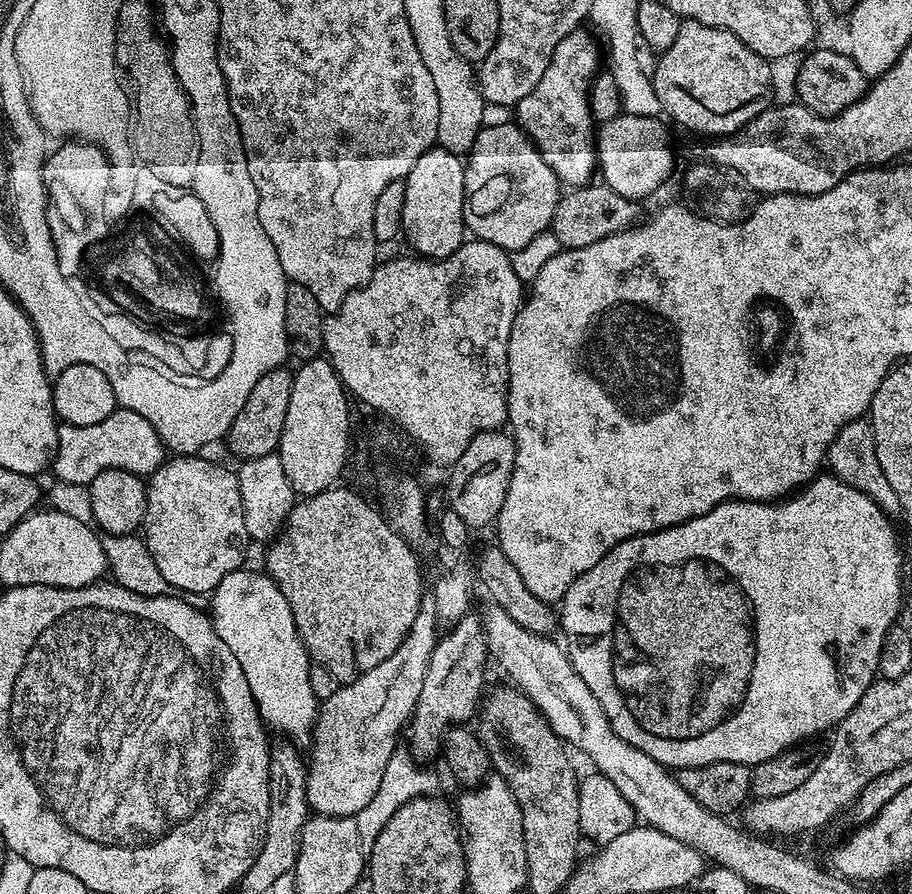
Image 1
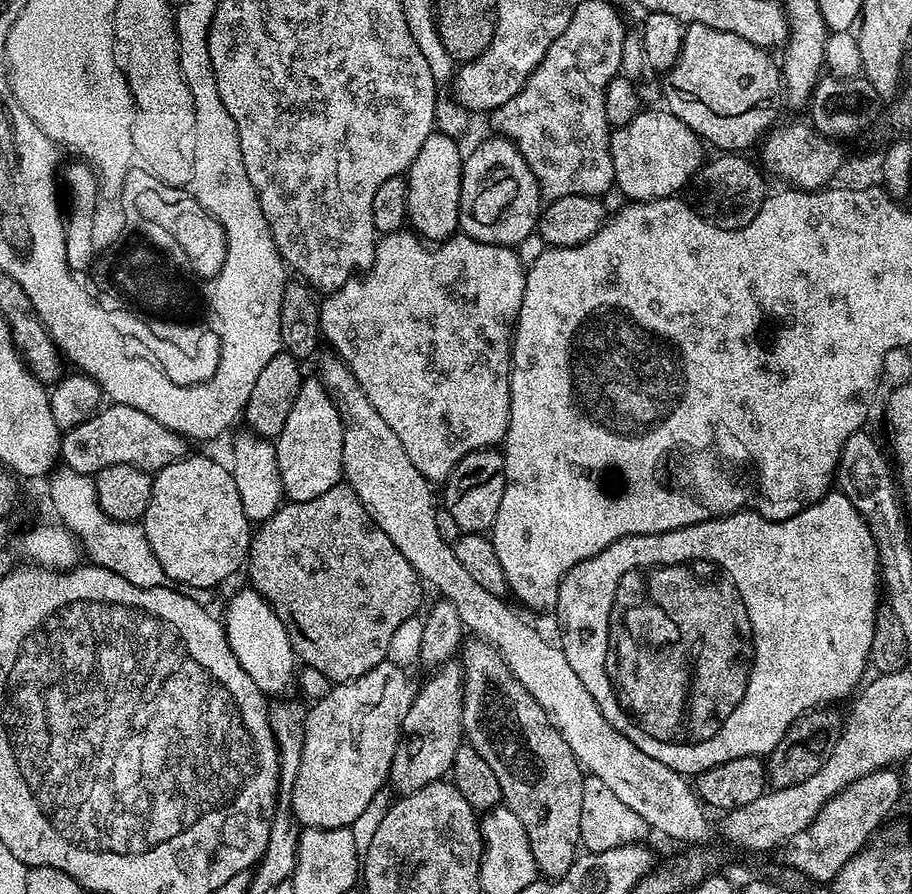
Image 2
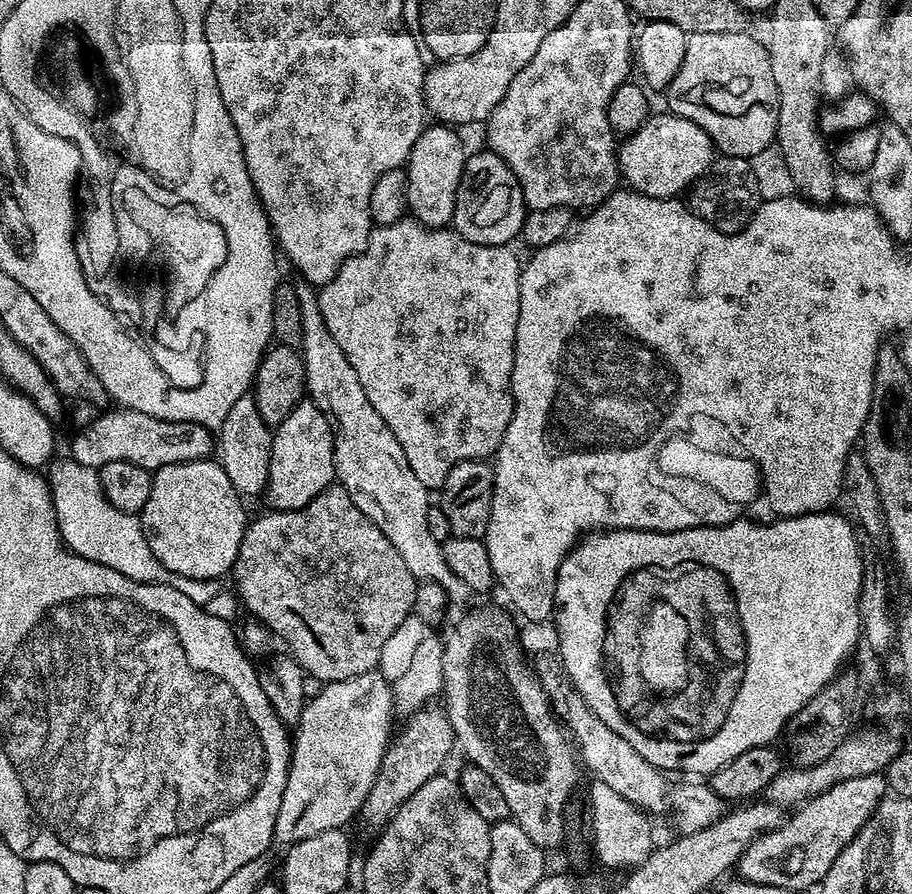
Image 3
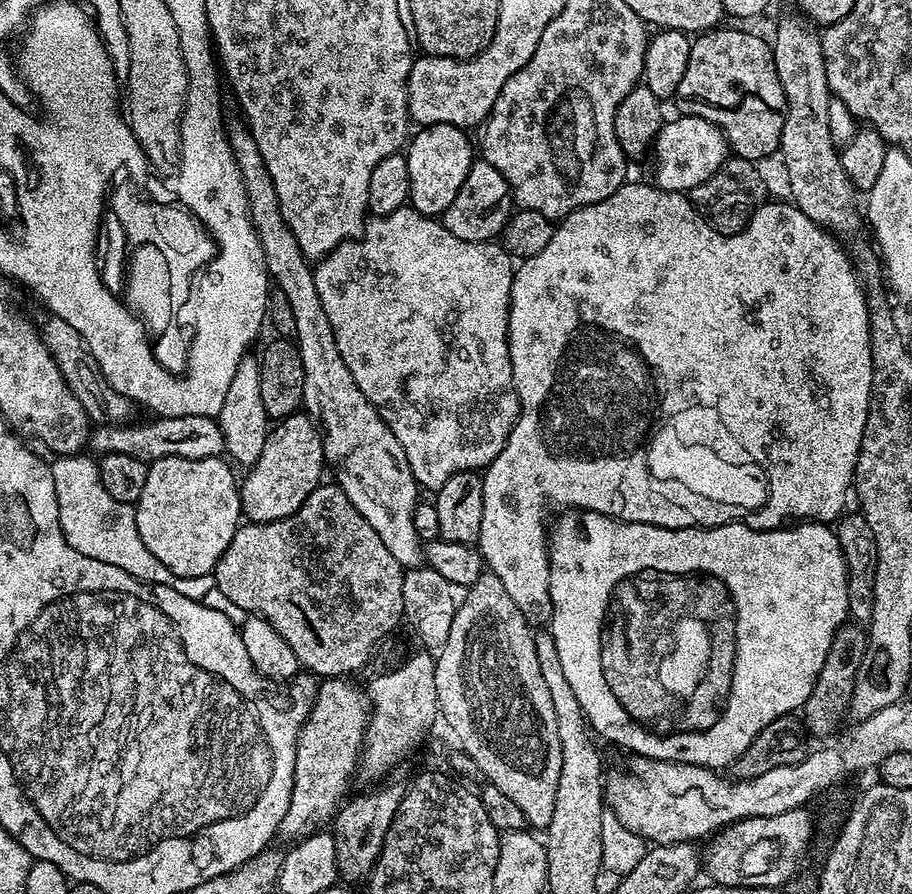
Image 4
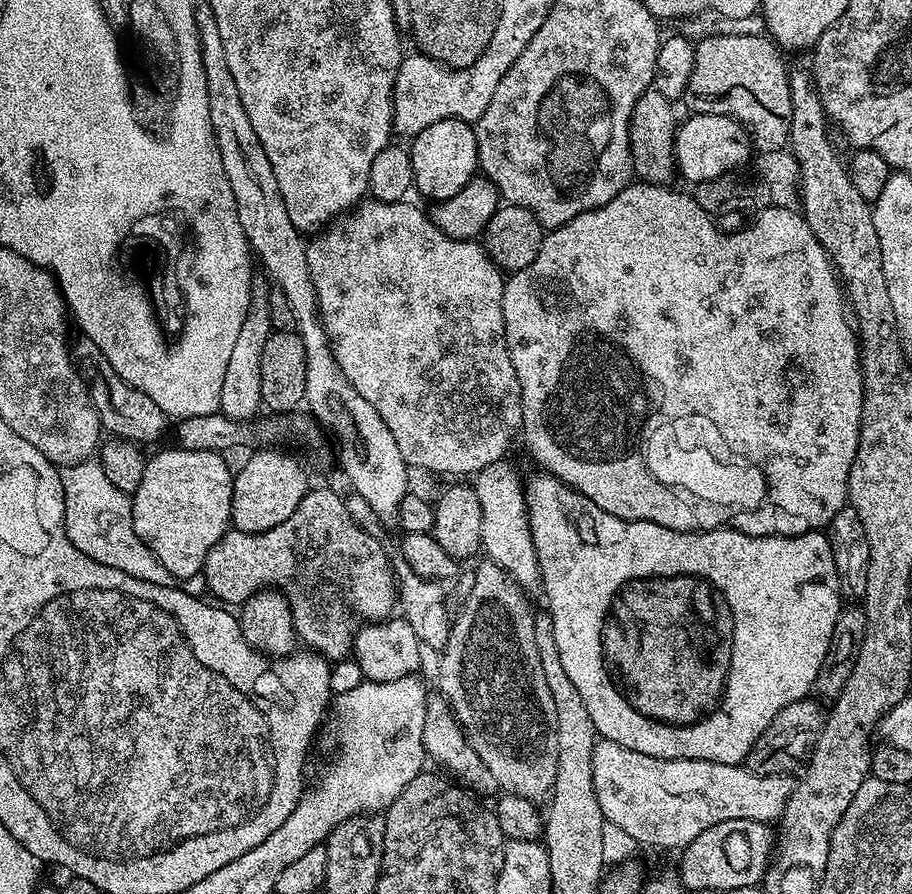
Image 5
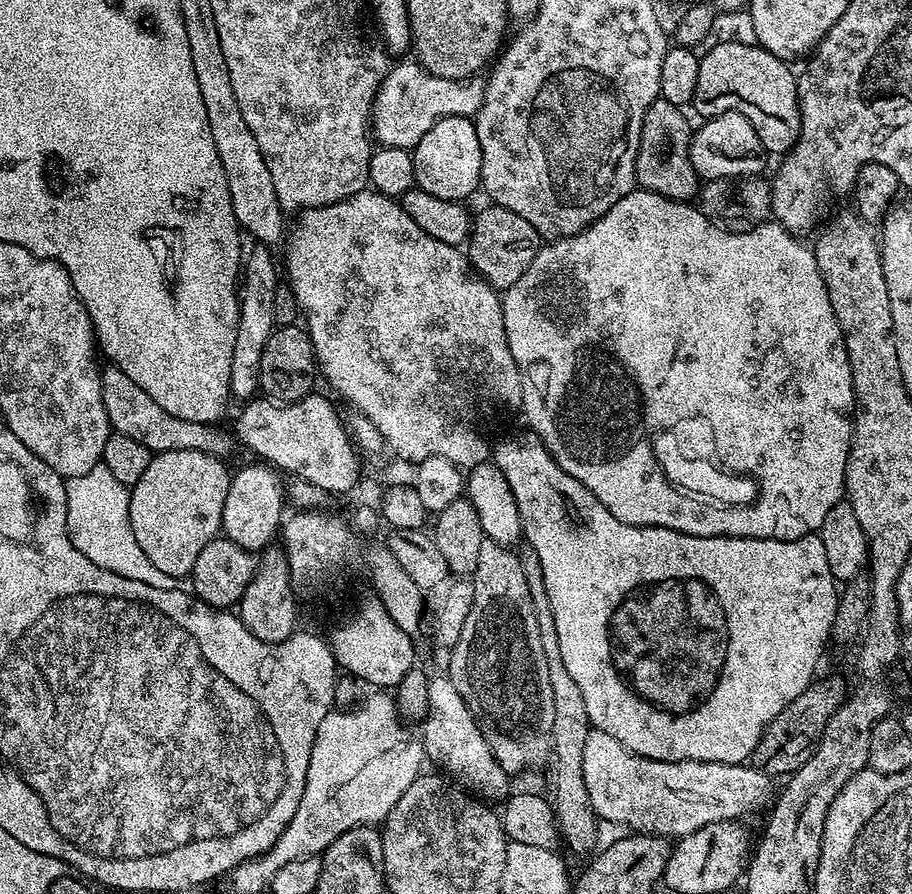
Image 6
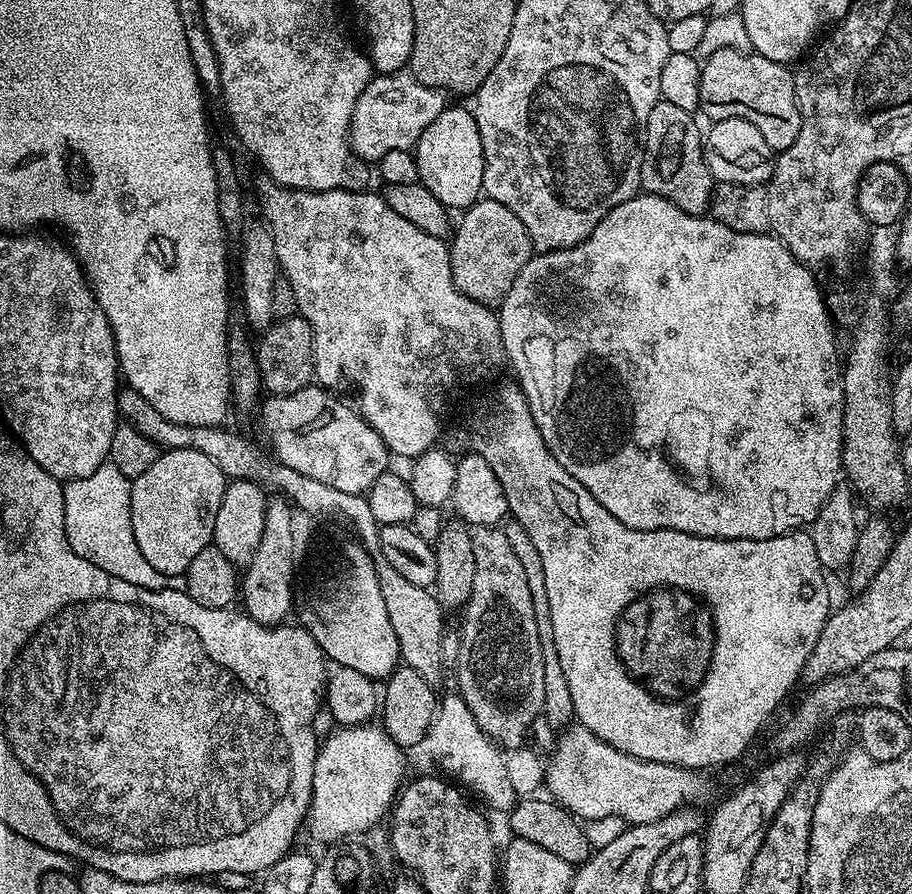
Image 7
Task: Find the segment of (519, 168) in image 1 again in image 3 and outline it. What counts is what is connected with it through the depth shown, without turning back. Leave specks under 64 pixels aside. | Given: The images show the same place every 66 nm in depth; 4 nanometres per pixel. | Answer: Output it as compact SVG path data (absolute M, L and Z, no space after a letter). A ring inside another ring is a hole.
M491 150L483 151L476 152L473 156L471 153L464 161L464 173L458 186L451 227L459 236L475 244L481 244L482 246L498 246L503 244L508 246L513 243L511 240L515 236L517 239L524 230L526 205L524 195L522 194L522 186L514 174L514 170L510 170L508 163L498 153Z

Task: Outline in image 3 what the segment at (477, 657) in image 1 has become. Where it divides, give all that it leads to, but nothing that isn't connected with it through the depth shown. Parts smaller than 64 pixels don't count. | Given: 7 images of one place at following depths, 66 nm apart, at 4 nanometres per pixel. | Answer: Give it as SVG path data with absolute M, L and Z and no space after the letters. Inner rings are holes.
M429 702L405 720L408 721L405 722L404 729L400 733L397 731L391 739L374 784L358 813L359 819L364 819L375 830L390 823L392 815L420 786L441 775L443 768L440 767L447 762L452 748L454 752L450 718L439 703Z

